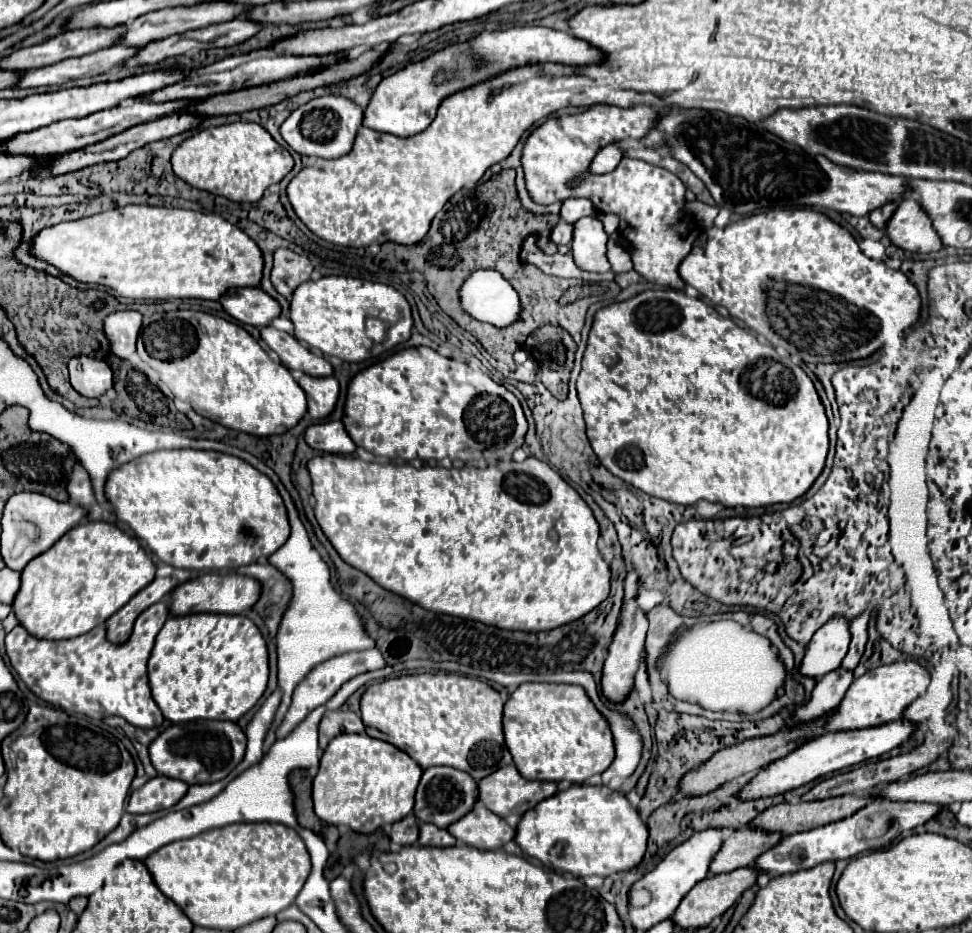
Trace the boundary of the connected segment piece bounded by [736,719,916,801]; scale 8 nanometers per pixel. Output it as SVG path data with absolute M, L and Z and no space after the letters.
M898 719L886 725L878 725L872 729L858 729L858 731L840 731L840 733L824 733L818 737L812 737L810 741L804 741L798 749L794 749L792 753L788 753L782 759L772 761L770 765L766 765L764 769L760 769L738 793L736 797L740 801L754 801L754 799L762 799L762 797L772 797L772 795L780 795L786 791L792 791L800 785L806 785L818 777L824 777L832 771L842 771L846 767L854 767L864 763L866 759L872 757L880 757L886 751L902 745L912 731L916 729L916 725L910 725L910 721Z

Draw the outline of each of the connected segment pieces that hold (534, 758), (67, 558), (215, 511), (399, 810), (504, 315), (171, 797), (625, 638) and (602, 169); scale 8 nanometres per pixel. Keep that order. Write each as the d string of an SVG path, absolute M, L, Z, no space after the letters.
M522 683L504 705L504 741L514 759L516 769L524 779L536 781L562 781L582 783L588 777L602 773L614 759L612 733L606 719L596 711L592 701L586 697L584 689L578 685L558 685L558 683Z
M88 521L70 529L46 553L26 565L12 611L18 623L36 639L72 639L96 625L104 625L138 591L152 583L154 573L154 563L134 537L112 523Z
M172 449L146 453L114 469L106 479L104 493L116 517L134 531L136 539L146 543L160 561L180 569L216 571L250 565L260 557L270 557L290 535L286 509L272 481L250 463L218 451Z
M346 733L334 737L330 745L324 749L320 757L320 769L312 783L312 801L314 801L314 813L328 825L346 825L356 833L372 833L384 823L396 823L402 817L406 817L414 807L414 793L416 785L420 781L422 769L418 763L400 751L398 747L372 739L368 735L356 735Z
M492 269L474 271L460 289L462 307L474 319L506 327L518 319L520 301L512 285Z
M158 775L154 779L148 779L140 789L130 793L126 811L132 815L164 811L176 805L184 797L186 791L188 791L186 783Z
M636 599L628 601L622 609L618 633L614 635L614 641L608 649L608 657L606 657L604 669L602 669L602 695L612 703L622 703L634 687L634 675L636 675L638 665L640 665L644 639L646 639L646 629L648 629L646 613L636 605Z
M608 145L594 157L594 161L590 165L590 171L592 173L610 173L610 171L616 169L620 159L622 159L620 149L616 145Z

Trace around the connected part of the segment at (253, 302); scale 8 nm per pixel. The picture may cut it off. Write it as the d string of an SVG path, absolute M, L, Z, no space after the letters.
M260 287L232 289L226 293L226 297L222 297L220 303L236 321L252 327L266 327L270 319L280 315L280 305Z

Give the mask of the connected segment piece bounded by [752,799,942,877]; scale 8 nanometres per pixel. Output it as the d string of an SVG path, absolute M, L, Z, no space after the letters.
M870 801L858 813L844 817L842 821L834 821L830 825L822 825L810 831L784 835L778 845L770 847L766 853L756 857L752 867L768 877L778 877L786 873L796 873L802 869L812 869L814 865L820 865L824 861L838 861L838 859L850 859L856 857L862 851L872 849L884 849L888 847L902 831L914 829L924 825L928 819L932 819L942 807L932 803L890 803L890 801Z

